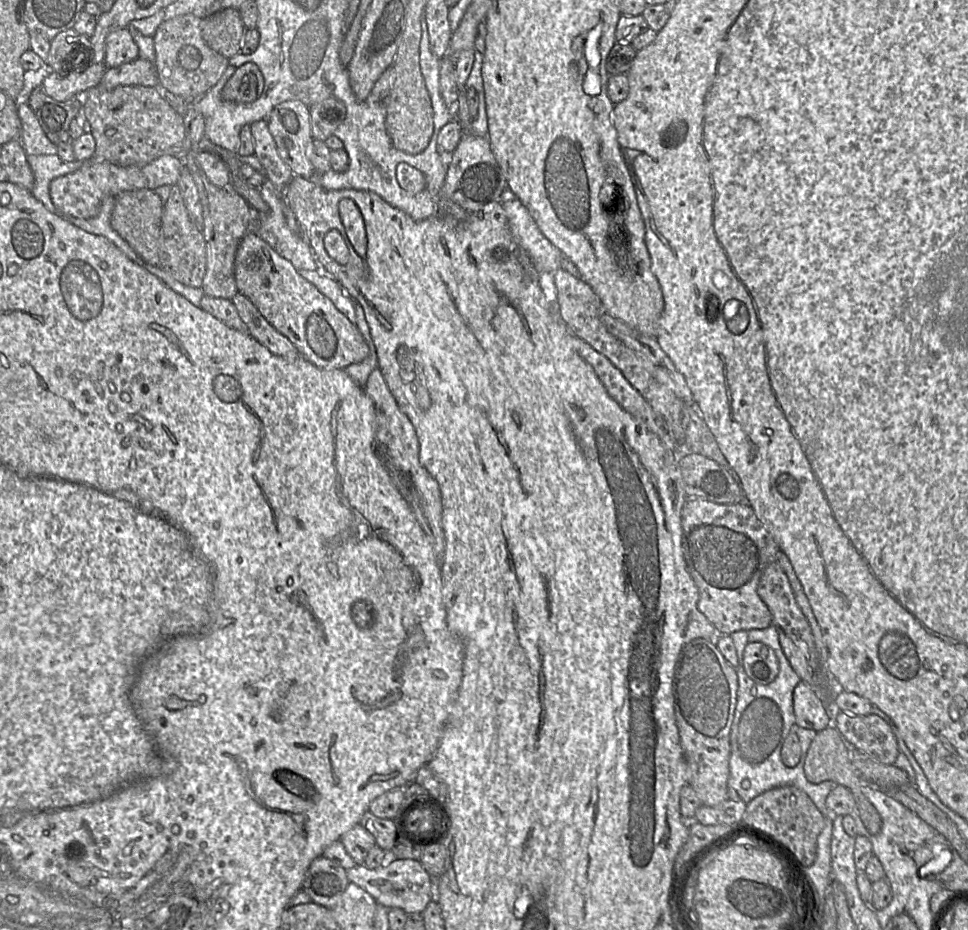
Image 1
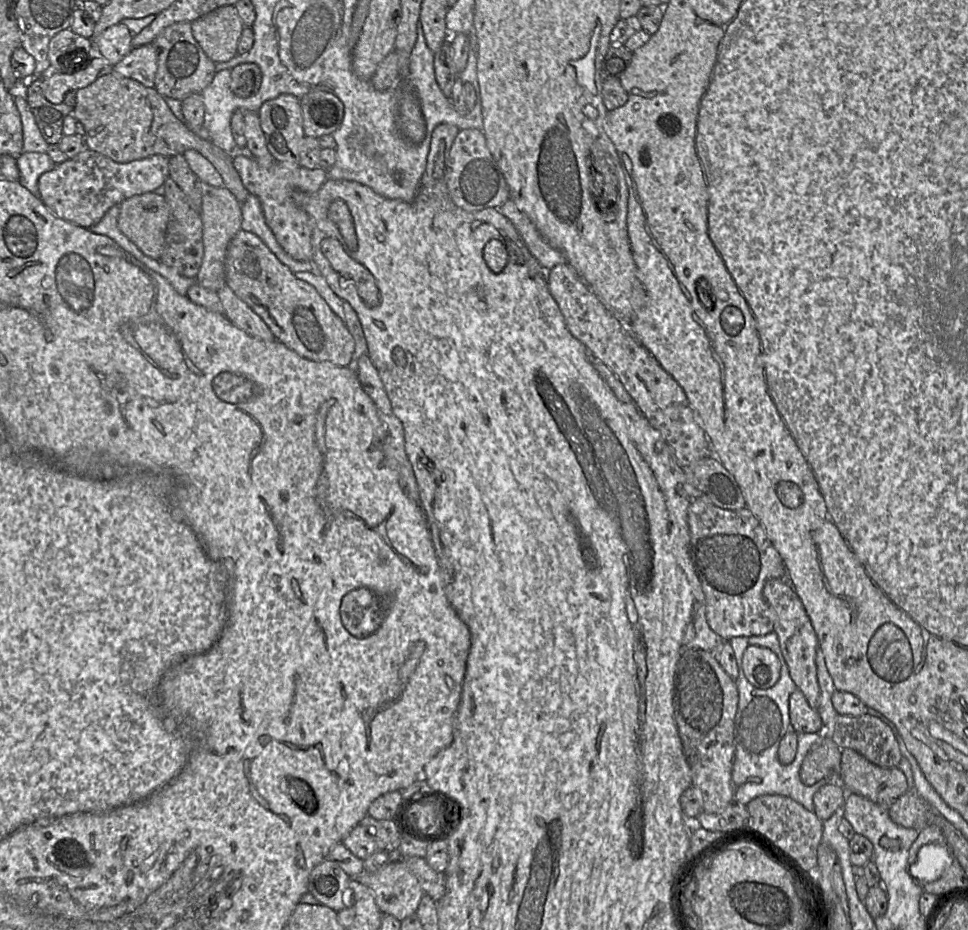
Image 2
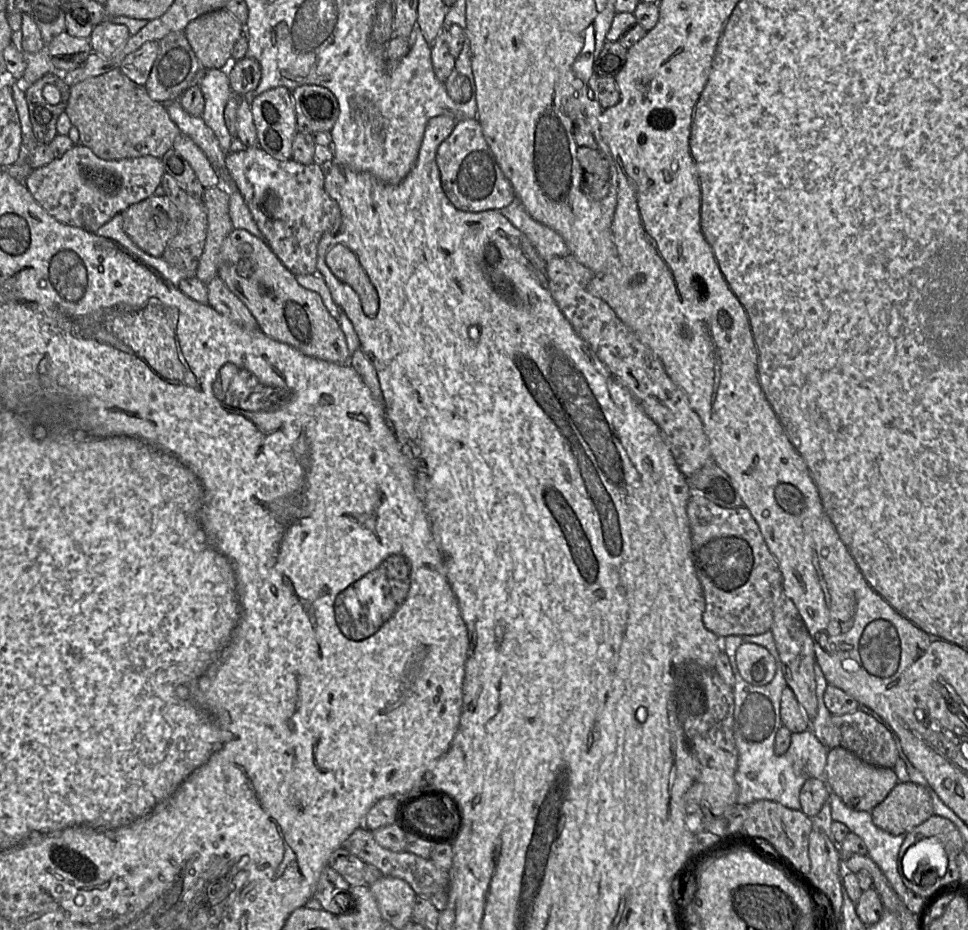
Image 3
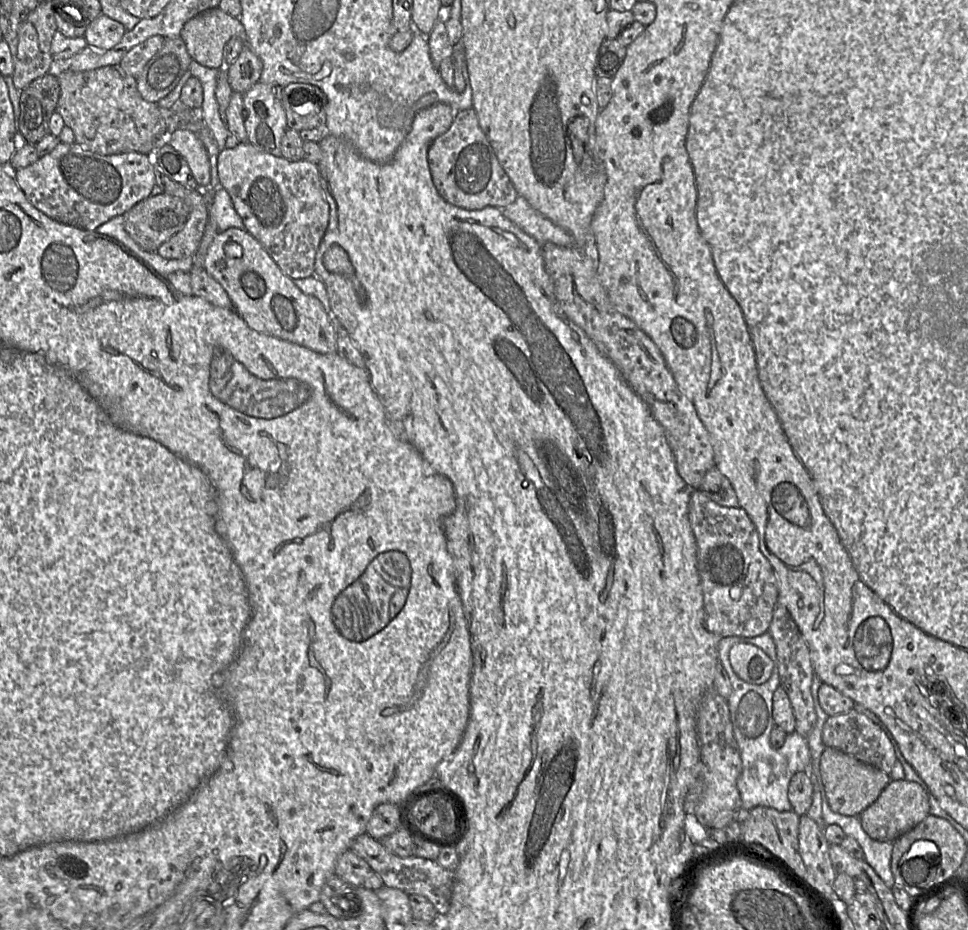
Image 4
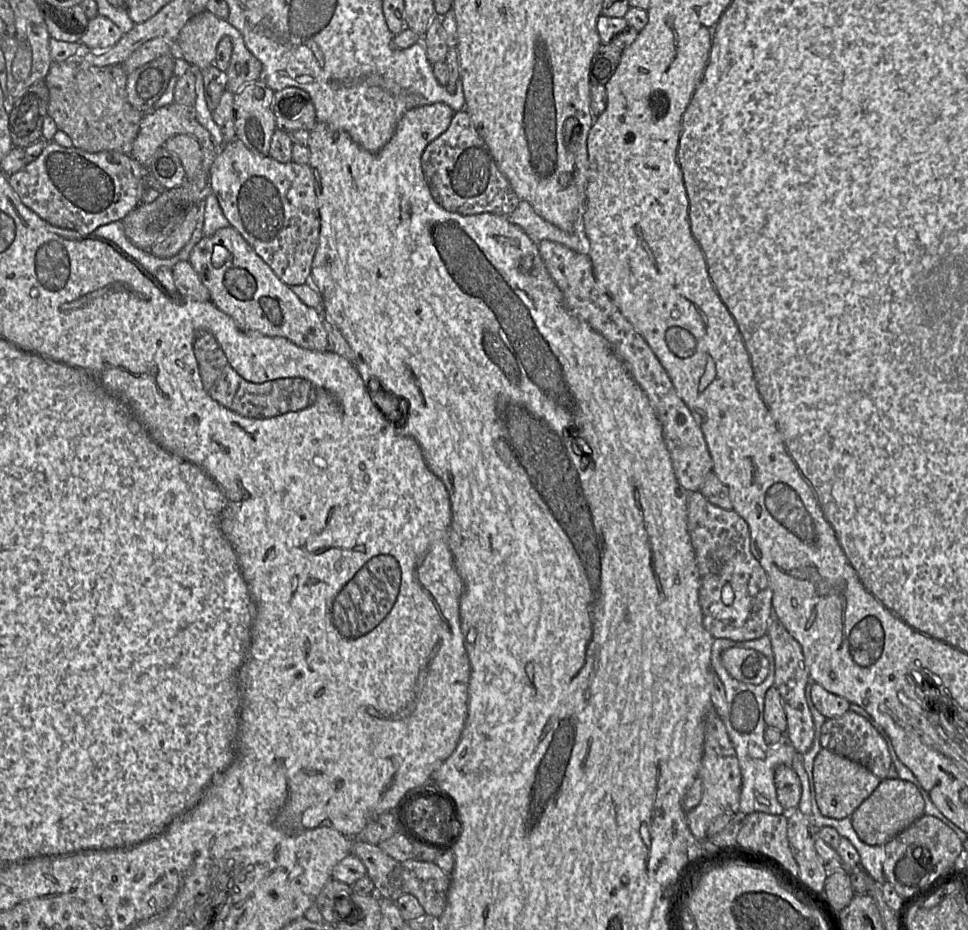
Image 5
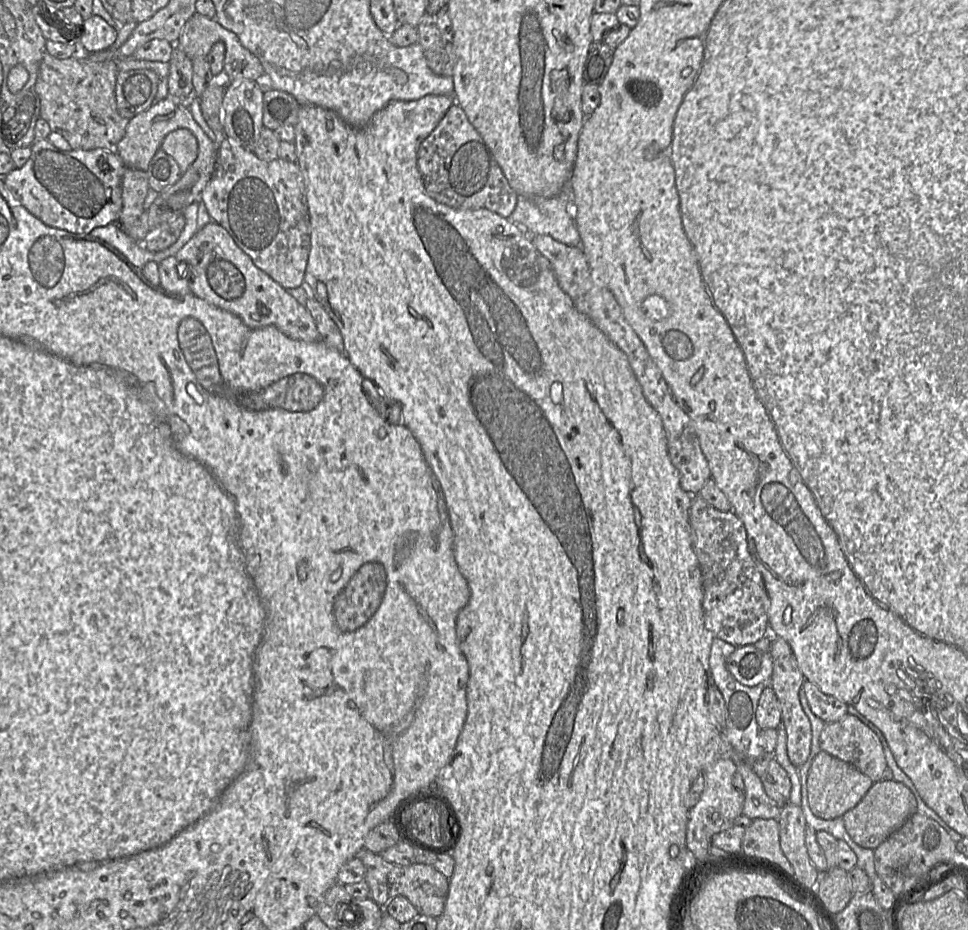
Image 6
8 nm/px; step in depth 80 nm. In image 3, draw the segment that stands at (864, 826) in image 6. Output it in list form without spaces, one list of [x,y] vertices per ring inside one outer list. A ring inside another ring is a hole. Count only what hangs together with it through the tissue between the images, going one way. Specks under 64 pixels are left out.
[[[913,782],[898,783],[870,813],[873,823],[891,835],[906,835],[934,815],[927,790]]]

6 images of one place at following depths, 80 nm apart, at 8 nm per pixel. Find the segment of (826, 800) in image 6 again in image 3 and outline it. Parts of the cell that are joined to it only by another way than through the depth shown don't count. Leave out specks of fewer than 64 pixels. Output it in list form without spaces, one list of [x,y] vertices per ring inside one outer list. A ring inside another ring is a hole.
[[[841,747],[828,750],[825,782],[830,792],[837,795],[847,807],[856,811],[867,812],[871,812],[881,803],[899,783],[894,769],[867,764],[852,752]]]

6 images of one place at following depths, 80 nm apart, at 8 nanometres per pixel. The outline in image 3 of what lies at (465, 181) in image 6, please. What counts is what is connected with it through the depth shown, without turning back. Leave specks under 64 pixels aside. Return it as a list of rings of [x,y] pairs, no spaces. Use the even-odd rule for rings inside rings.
[[[477,119],[456,122],[452,133],[437,149],[436,163],[443,191],[459,210],[474,213],[501,210],[517,199],[511,184],[495,160]]]

